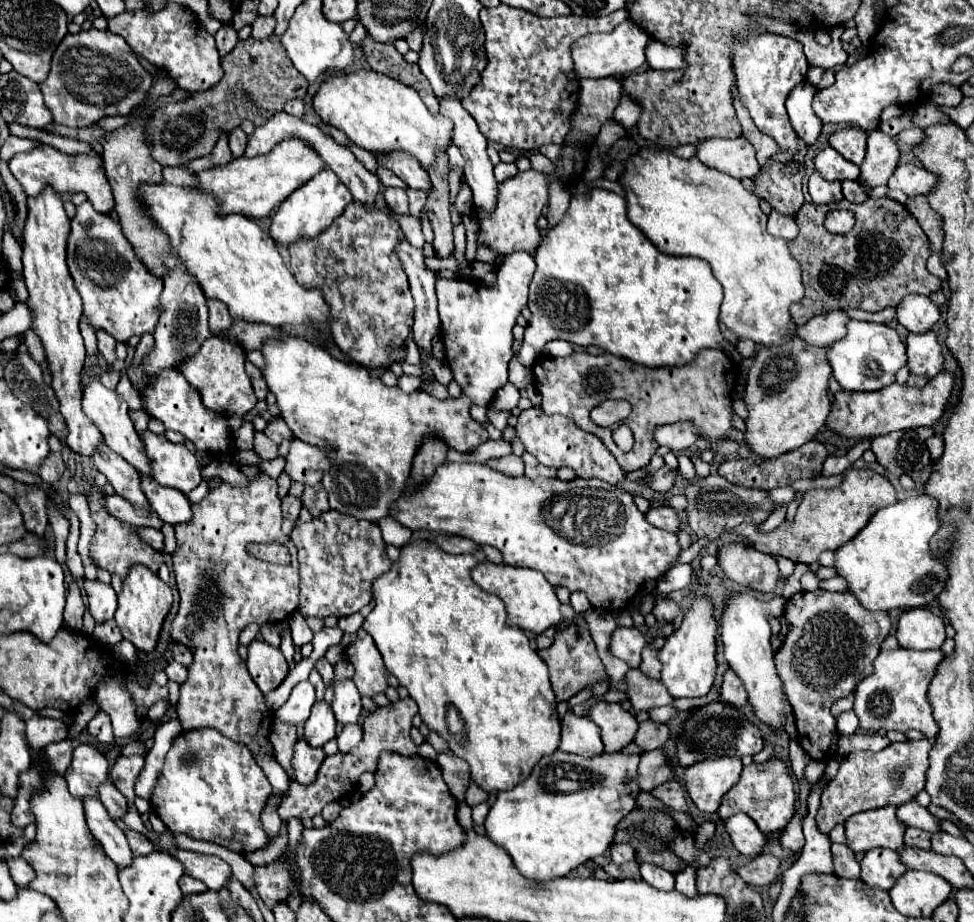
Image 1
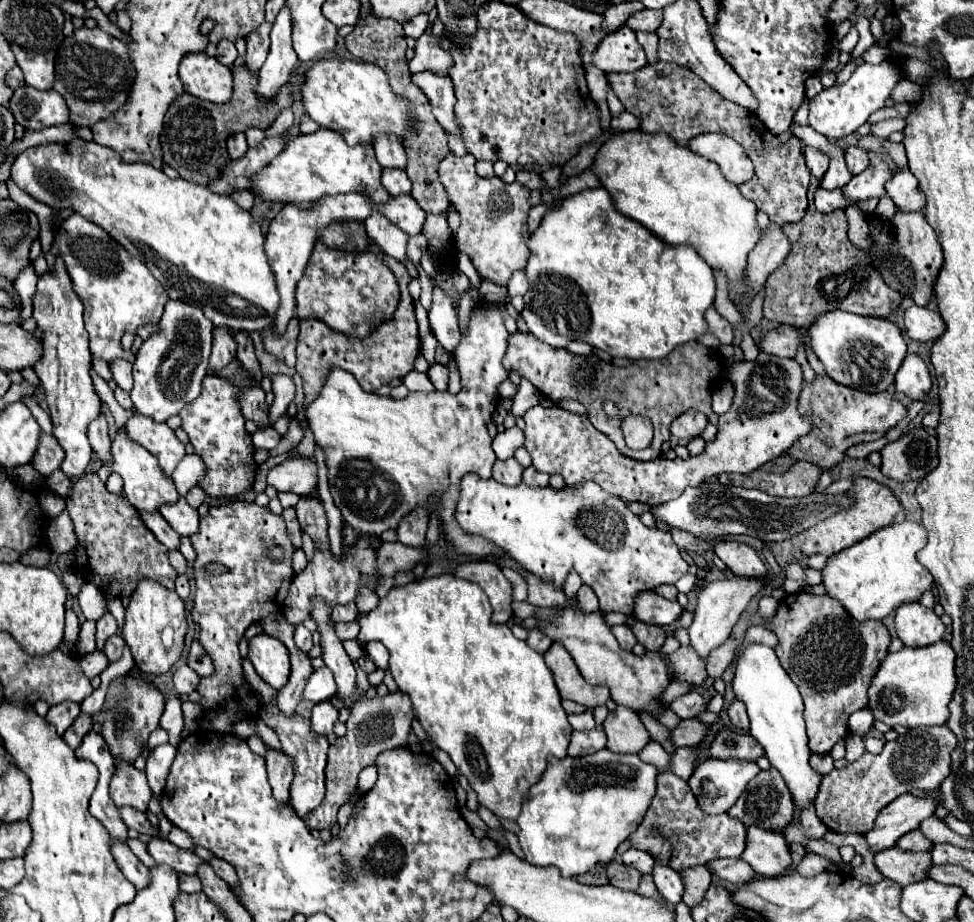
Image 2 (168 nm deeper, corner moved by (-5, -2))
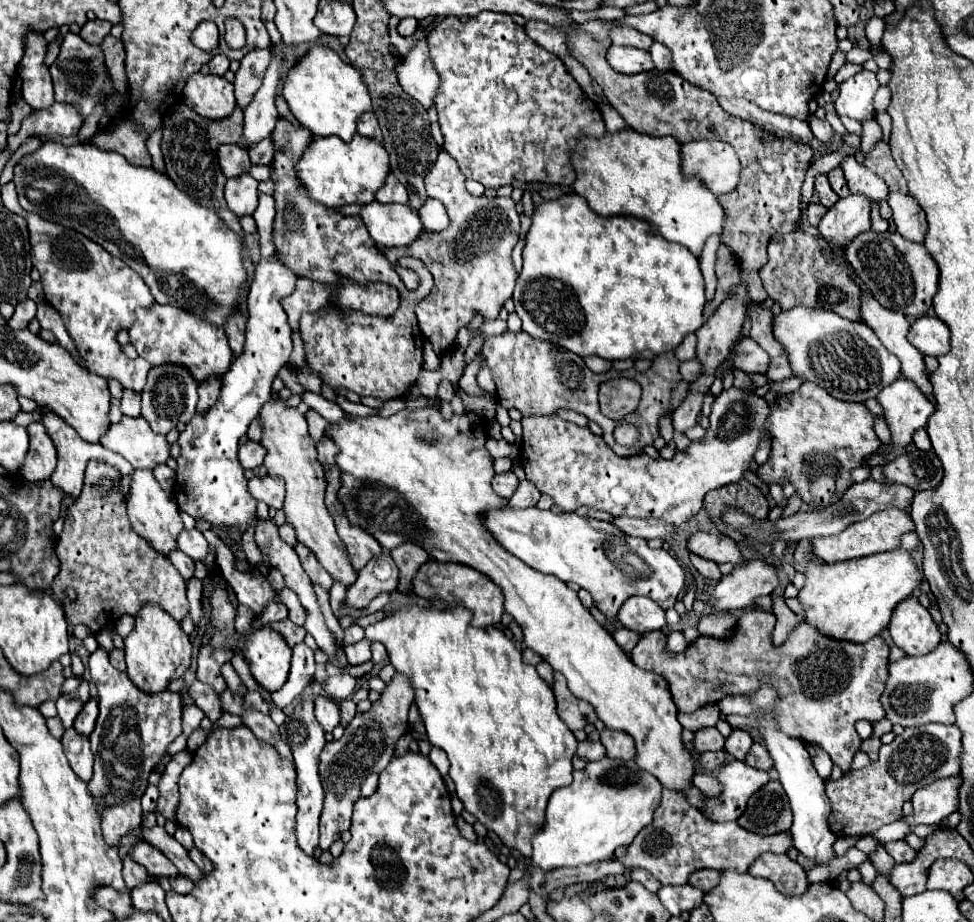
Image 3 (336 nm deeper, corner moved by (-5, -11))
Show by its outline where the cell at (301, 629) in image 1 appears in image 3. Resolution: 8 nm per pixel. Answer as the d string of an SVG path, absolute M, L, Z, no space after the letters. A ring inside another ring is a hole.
M299 643L293 647L293 661L291 661L291 671L289 671L289 679L287 685L281 687L281 691L273 693L273 701L279 707L287 707L291 705L297 695L303 693L303 689L307 687L307 683L311 681L315 673L315 659L313 659L313 649L307 647L305 643Z

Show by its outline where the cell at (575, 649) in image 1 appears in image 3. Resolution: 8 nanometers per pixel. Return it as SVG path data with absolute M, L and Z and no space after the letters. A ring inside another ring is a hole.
M555 671L555 683L553 683L553 693L557 699L557 715L565 721L565 725L571 731L583 729L587 723L595 723L597 721L597 713L591 707L591 703L587 701L579 701L571 695L571 691L567 689L567 681L565 677Z

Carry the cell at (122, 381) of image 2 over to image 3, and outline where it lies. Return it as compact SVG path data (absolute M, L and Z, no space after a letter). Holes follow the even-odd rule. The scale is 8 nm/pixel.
M123 389L121 411L123 411L123 415L139 417L141 415L141 395L135 393L135 391L131 391L131 389Z

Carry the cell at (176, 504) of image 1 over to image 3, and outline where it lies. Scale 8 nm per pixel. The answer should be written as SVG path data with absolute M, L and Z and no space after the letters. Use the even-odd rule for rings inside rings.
M183 529L183 533L179 533L177 537L177 547L187 553L191 559L195 561L203 561L207 555L207 541L201 535L201 531L197 529Z

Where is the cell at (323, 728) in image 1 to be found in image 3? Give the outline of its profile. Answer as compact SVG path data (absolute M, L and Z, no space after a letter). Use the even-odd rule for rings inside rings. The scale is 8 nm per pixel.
M317 697L315 699L315 717L317 717L319 725L323 727L323 731L331 733L341 721L339 705L327 697Z

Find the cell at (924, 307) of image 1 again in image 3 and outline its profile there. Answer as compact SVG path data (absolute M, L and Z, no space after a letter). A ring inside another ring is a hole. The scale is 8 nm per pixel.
M931 315L919 317L909 329L909 343L923 355L945 355L949 351L949 327Z

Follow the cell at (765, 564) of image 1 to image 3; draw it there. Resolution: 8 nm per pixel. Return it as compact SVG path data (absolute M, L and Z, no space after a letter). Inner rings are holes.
M695 533L689 537L687 547L691 553L711 559L715 563L731 563L735 567L745 565L745 559L737 547L737 543L731 537L719 535L717 533Z

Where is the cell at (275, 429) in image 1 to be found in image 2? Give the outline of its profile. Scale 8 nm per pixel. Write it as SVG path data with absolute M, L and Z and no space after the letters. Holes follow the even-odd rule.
M265 428L265 430L257 430L253 434L253 446L255 448L265 448L265 450L273 450L279 444L281 436L275 428Z

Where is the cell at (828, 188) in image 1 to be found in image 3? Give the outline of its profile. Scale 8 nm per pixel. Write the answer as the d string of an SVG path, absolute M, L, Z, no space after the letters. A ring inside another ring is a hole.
M811 203L809 205L809 209L807 209L807 217L809 217L809 223L813 225L813 227L817 227L819 225L819 221L821 221L821 217L827 213L827 207L823 207L821 203Z

